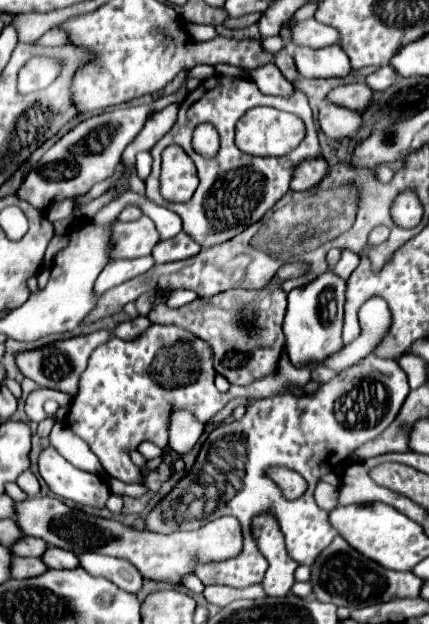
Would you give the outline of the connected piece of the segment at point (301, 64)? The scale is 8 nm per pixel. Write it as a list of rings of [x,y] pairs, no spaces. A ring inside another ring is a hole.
[[[338,44],[320,50],[308,46],[296,46],[294,62],[298,72],[306,78],[332,78],[332,76],[346,76],[350,72],[348,56]]]

